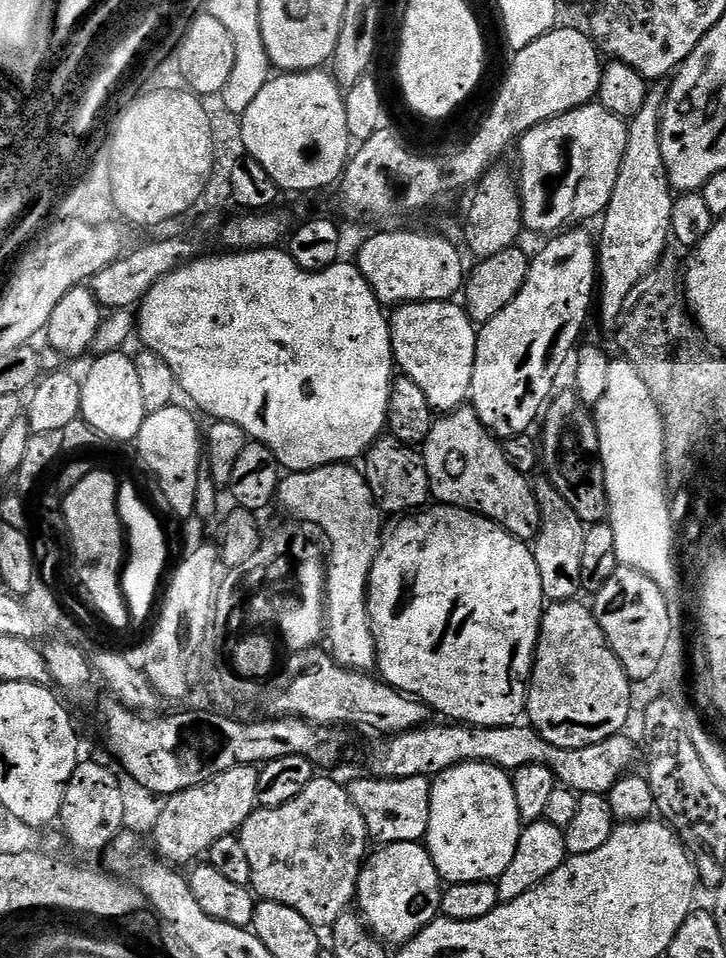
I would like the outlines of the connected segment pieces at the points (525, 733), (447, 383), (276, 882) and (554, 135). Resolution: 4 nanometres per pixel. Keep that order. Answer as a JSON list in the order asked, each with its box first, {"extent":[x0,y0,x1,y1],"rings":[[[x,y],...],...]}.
[{"extent":[372,722,638,794],"rings":[[[429,722],[408,732],[389,735],[372,752],[372,768],[377,777],[435,778],[455,764],[487,762],[497,768],[515,770],[530,764],[544,764],[553,770],[555,779],[577,794],[607,794],[623,776],[629,775],[636,764],[638,744],[628,734],[611,736],[594,746],[585,748],[556,748],[536,733],[536,729],[523,723],[507,724],[504,728],[473,728],[459,722]]]},{"extent":[391,300,477,414],"rings":[[[431,300],[421,304],[401,304],[391,313],[392,359],[395,367],[403,375],[409,376],[422,394],[426,394],[426,402],[433,413],[447,414],[465,407],[472,391],[472,375],[474,374],[474,358],[476,357],[477,325],[472,321],[467,310],[452,300]]]},{"extent":[238,775,370,930],"rings":[[[313,775],[310,786],[306,786],[306,790],[302,790],[302,794],[298,794],[298,798],[273,808],[257,807],[256,811],[250,814],[250,818],[246,818],[246,822],[240,827],[238,835],[250,862],[250,878],[252,879],[250,887],[260,900],[282,902],[282,906],[290,906],[294,910],[298,910],[298,914],[302,914],[302,918],[306,918],[306,922],[310,922],[317,930],[331,929],[332,924],[338,922],[338,918],[342,918],[342,914],[353,907],[360,870],[364,867],[364,861],[370,852],[370,847],[368,848],[370,837],[366,830],[366,818],[362,818],[358,806],[354,806],[347,787],[343,783],[340,785],[338,781],[331,780],[328,776]]]},{"extent":[518,102,628,234],"rings":[[[593,102],[591,104],[583,104],[581,108],[570,110],[561,116],[555,116],[553,120],[542,122],[538,126],[534,126],[529,132],[525,132],[518,141],[518,149],[520,148],[520,172],[518,168],[518,187],[520,190],[520,209],[524,215],[522,224],[525,229],[528,228],[532,232],[548,232],[547,234],[559,234],[573,226],[583,225],[584,220],[592,220],[603,214],[608,209],[610,202],[610,194],[614,194],[614,182],[618,182],[618,170],[622,166],[622,154],[626,154],[626,138],[628,137],[627,123],[621,117],[615,116],[610,110],[606,110],[599,104]]]}]

